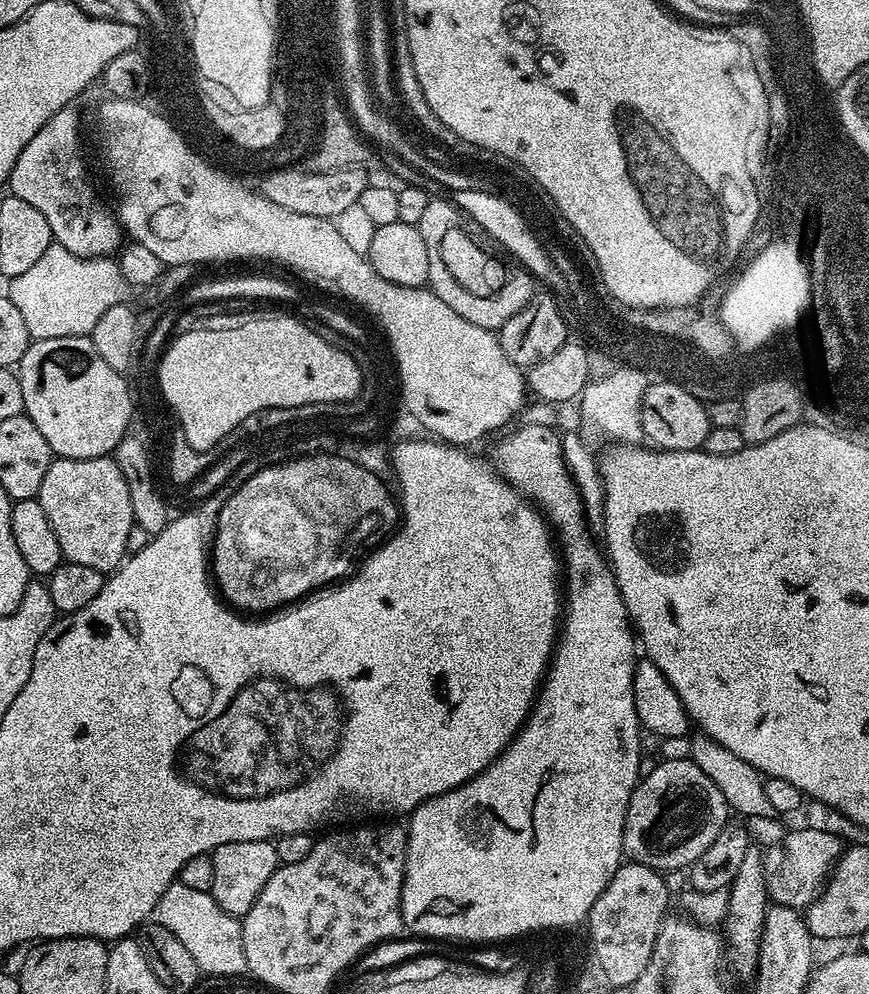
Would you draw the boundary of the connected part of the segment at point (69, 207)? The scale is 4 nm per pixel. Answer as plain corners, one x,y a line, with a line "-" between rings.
69,106
58,110
58,114
26,142
26,150
18,154
6,188
11,195
22,198
22,202
30,202
30,206
42,210
46,222
50,222
55,243
79,256
111,257
121,251
122,229
117,213
113,209
111,212
96,197
96,188
84,165
84,148
80,145
80,116
74,109

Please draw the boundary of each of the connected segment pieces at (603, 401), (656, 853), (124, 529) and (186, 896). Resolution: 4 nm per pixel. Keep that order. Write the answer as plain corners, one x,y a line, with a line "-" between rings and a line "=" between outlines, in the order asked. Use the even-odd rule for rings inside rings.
616,366
613,372
608,372
604,377
593,379
584,387
584,392
580,395
578,407
580,407
580,416
584,419
584,424
596,436
601,436
602,439
608,440
604,442
615,442
617,445
631,444
639,445
645,439
644,431
642,430
642,398
648,390
650,383
649,377
644,376
645,373
637,367
631,366
=
661,759
657,768
643,773
630,794
624,823
624,856
661,874
675,868
688,870
709,849
714,838
729,823
730,809
722,790
698,770
690,759
=
108,456
89,460
53,459
50,470
46,470
46,478
42,478
38,499
42,510
46,510
46,518
50,518
50,526
54,526
54,534
58,534
58,542
67,563
91,566
105,574
115,572
124,563
128,552
127,539
134,521
130,490
126,488
126,478
122,476
122,470
118,470
115,459
=
174,883
168,887
166,894
158,898
151,919
166,926
182,941
182,946
190,950
194,962
198,962
201,973
212,976
236,976
248,972
246,954
242,946
241,921
226,914
219,906
211,892
190,890
190,886

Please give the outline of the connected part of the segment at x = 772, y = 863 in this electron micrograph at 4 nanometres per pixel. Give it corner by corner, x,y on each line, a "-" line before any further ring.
796,828
785,831
777,844
763,853
765,888
773,905
781,904
797,910
807,909
816,901
836,861
842,855
840,840
824,828

